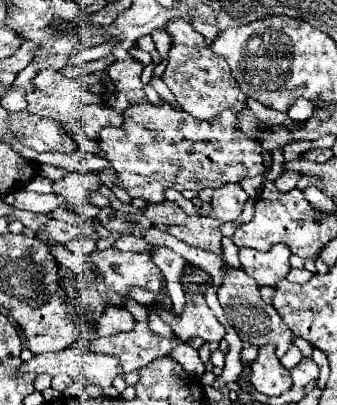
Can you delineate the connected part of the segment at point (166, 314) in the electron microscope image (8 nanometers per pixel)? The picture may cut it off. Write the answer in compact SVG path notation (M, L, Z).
M192 267L192 281L184 283L184 293L186 293L186 307L180 315L174 311L164 311L160 309L158 315L164 317L164 323L170 325L174 335L180 341L188 341L190 337L202 337L204 341L216 341L220 343L226 335L226 327L222 327L212 313L212 309L206 305L204 293L200 291L204 285L208 285L212 277L198 269Z

